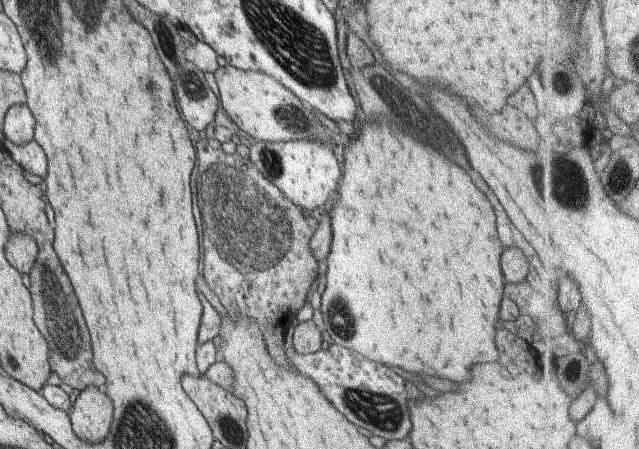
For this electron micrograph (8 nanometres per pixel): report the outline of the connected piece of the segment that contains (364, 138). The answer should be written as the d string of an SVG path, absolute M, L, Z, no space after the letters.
M362 122L358 124L356 138L344 149L344 172L342 182L338 184L337 200L334 200L329 213L331 222L331 247L326 259L327 273L324 293L321 296L321 312L323 314L324 329L330 334L330 338L337 345L345 346L356 351L374 362L398 366L412 374L428 374L428 376L440 376L454 382L464 382L470 378L470 368L476 362L496 362L498 350L494 346L496 336L496 320L500 312L500 300L505 292L502 272L500 272L500 254L502 246L496 234L496 216L494 210L484 196L482 190L476 188L472 178L464 168L460 168L456 162L446 158L440 150L432 148L430 144L422 144L402 132L402 128L392 122Z

